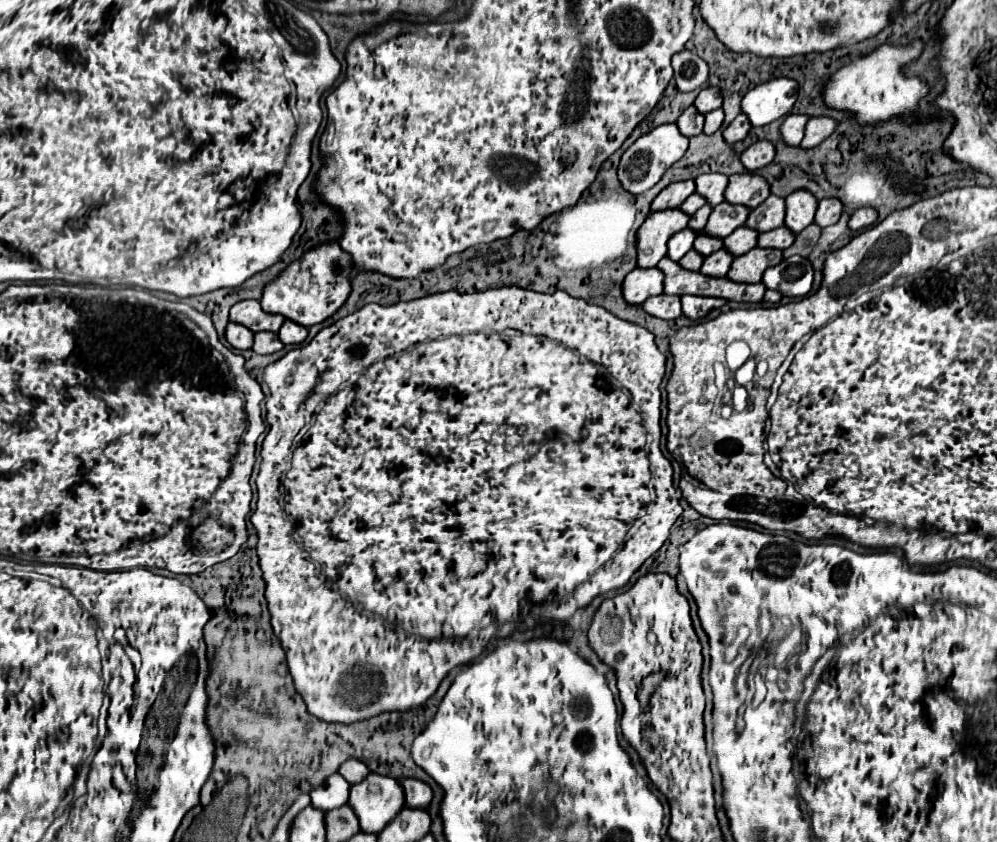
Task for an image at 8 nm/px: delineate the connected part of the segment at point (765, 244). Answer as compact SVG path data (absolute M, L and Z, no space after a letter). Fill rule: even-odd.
M781 226L781 228L777 228L777 230L771 230L771 232L761 234L757 246L761 246L761 248L779 248L779 250L785 250L785 248L789 248L793 242L795 242L795 234L793 234L789 228Z

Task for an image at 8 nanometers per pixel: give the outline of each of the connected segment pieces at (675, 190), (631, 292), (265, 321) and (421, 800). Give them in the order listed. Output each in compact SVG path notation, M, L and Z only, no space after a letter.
M683 180L683 182L673 182L667 188L659 192L659 196L653 200L651 210L665 210L665 208L679 208L687 196L695 192L695 180Z
M635 268L623 282L623 296L631 304L643 304L649 296L663 292L663 272L659 268Z
M241 300L231 308L231 318L229 320L247 326L253 332L259 332L259 330L277 332L285 318L263 312L259 300Z
M405 778L401 780L401 786L405 790L405 802L411 808L427 808L433 800L433 790L427 782L417 778Z

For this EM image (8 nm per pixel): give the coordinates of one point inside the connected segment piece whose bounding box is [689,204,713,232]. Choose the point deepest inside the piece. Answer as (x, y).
(699, 219)

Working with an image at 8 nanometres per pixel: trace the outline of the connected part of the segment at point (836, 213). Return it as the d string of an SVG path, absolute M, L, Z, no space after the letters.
M823 198L823 200L819 200L815 224L819 224L821 228L827 228L839 220L841 212L843 212L843 204L839 198Z

